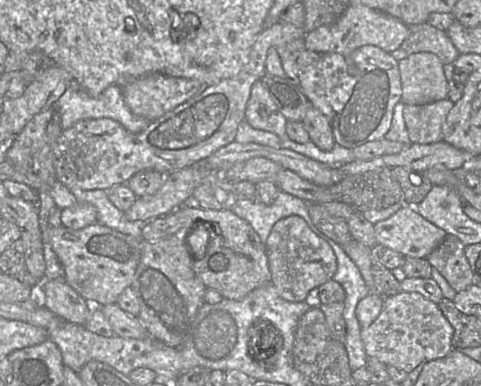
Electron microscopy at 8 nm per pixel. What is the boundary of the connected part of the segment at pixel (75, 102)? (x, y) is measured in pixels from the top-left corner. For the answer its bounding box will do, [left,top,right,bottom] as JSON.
[45,83,151,133]

